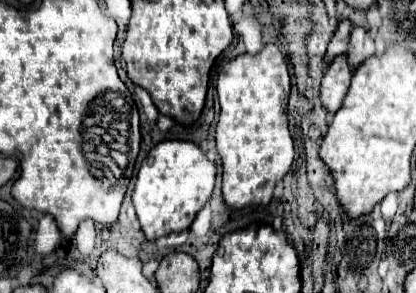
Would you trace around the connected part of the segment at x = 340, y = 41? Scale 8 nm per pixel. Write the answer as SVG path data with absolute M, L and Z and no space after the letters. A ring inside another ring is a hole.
M340 21L332 41L328 43L328 51L326 51L326 63L332 63L332 59L336 59L338 55L344 55L348 49L348 39L350 39L350 31L352 31L352 23L350 21Z

